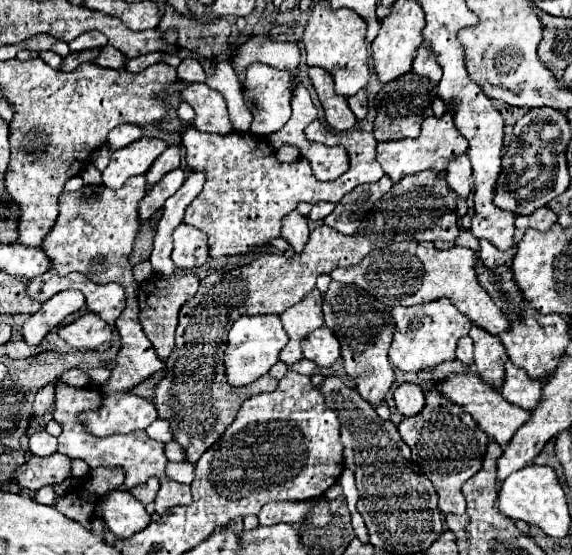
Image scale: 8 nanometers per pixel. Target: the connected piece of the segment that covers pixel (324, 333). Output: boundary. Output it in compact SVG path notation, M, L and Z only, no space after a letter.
M322 326L302 340L302 354L316 366L332 366L340 358L340 342L330 328Z

